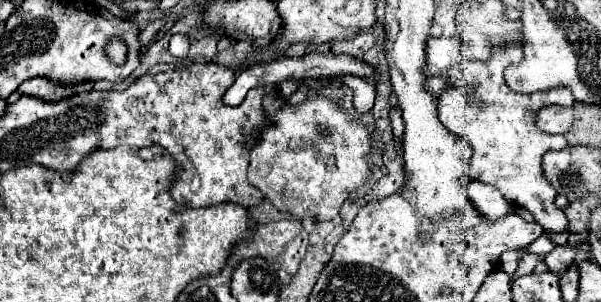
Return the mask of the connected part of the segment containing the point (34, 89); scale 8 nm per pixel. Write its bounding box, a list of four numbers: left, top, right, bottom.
[18,78,92,102]

